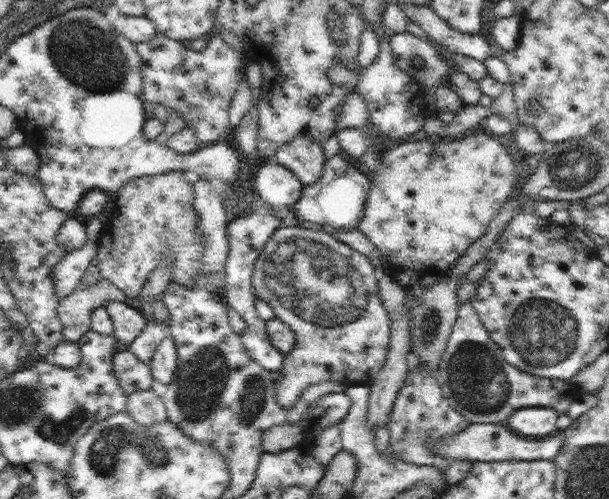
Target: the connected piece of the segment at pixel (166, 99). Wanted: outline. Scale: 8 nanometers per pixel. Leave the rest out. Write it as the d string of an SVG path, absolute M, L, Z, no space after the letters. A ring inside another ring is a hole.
M157 32L149 41L136 44L143 74L143 100L177 110L186 127L195 130L200 148L213 145L230 129L228 111L241 81L246 79L246 57L241 57L219 36L212 33L203 51L194 51L187 43Z

